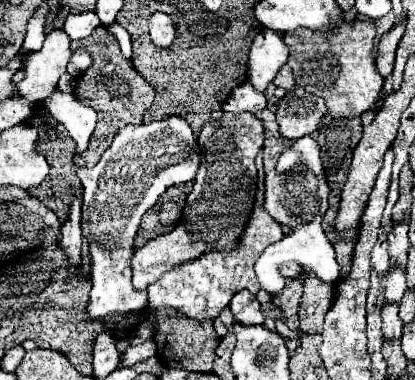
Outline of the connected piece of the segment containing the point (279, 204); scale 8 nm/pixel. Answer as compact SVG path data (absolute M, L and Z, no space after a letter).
M264 109L258 113L258 117L262 119L264 127L266 127L266 141L264 141L264 171L266 171L266 193L264 193L264 209L268 211L268 215L272 219L276 219L276 223L280 223L282 227L298 227L300 223L308 223L308 219L312 215L320 213L320 201L318 201L318 179L316 175L312 175L308 171L308 167L304 167L304 163L298 163L296 167L292 167L292 171L286 173L278 173L276 171L276 159L280 157L280 151L284 151L284 147L290 147L292 141L284 139L278 131L278 123L276 123L276 115L270 109Z

